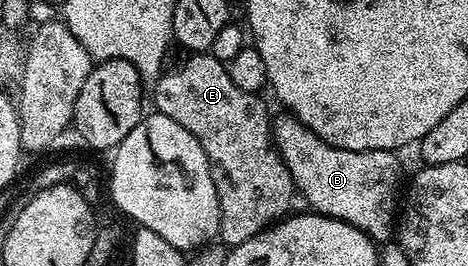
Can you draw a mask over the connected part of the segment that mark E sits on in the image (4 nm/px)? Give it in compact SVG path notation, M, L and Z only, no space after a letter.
M194 53L186 58L190 59L184 60L175 71L167 70L159 75L158 82L153 84L153 110L164 117L172 117L176 125L184 125L184 129L200 141L200 149L204 149L210 162L216 197L220 201L218 233L221 242L227 248L244 245L244 241L252 241L252 237L274 226L289 212L289 201L296 191L292 173L281 159L278 148L272 145L272 115L262 104L263 96L240 89L240 85L232 81L227 64L223 60L221 63L214 53Z

